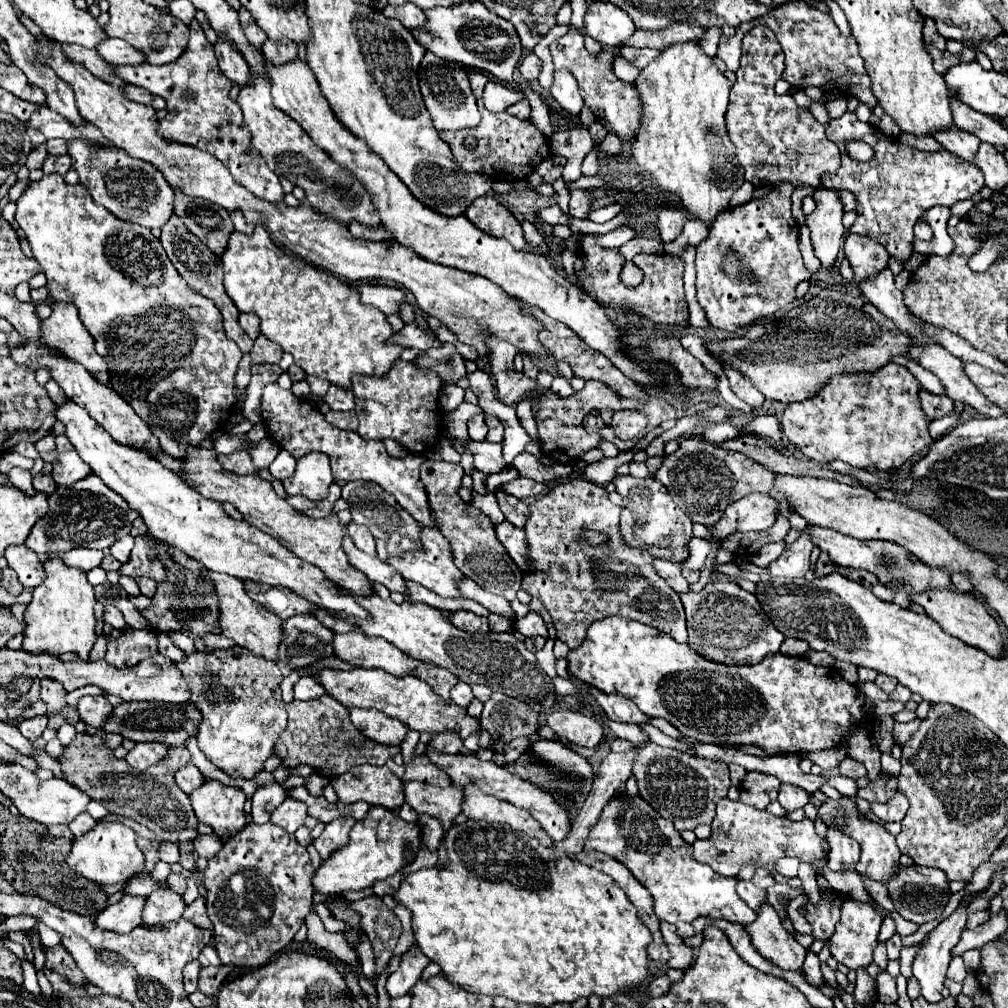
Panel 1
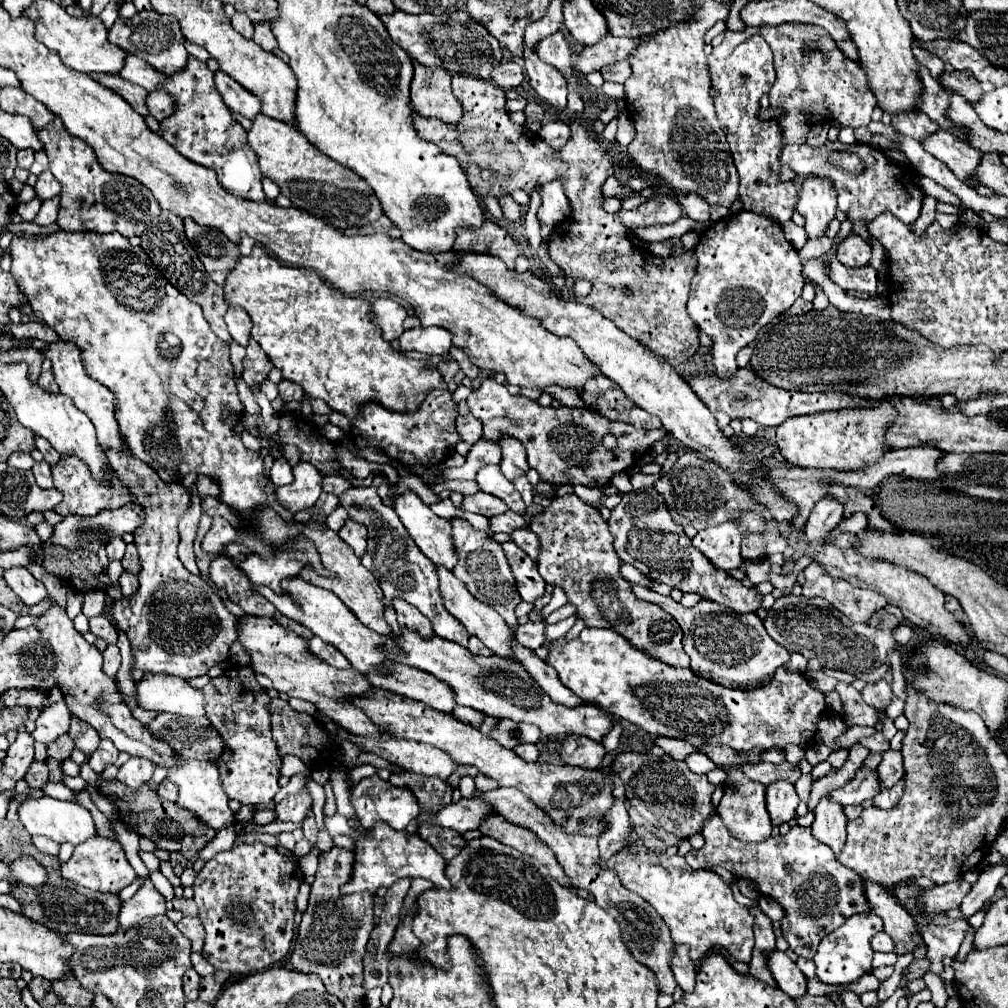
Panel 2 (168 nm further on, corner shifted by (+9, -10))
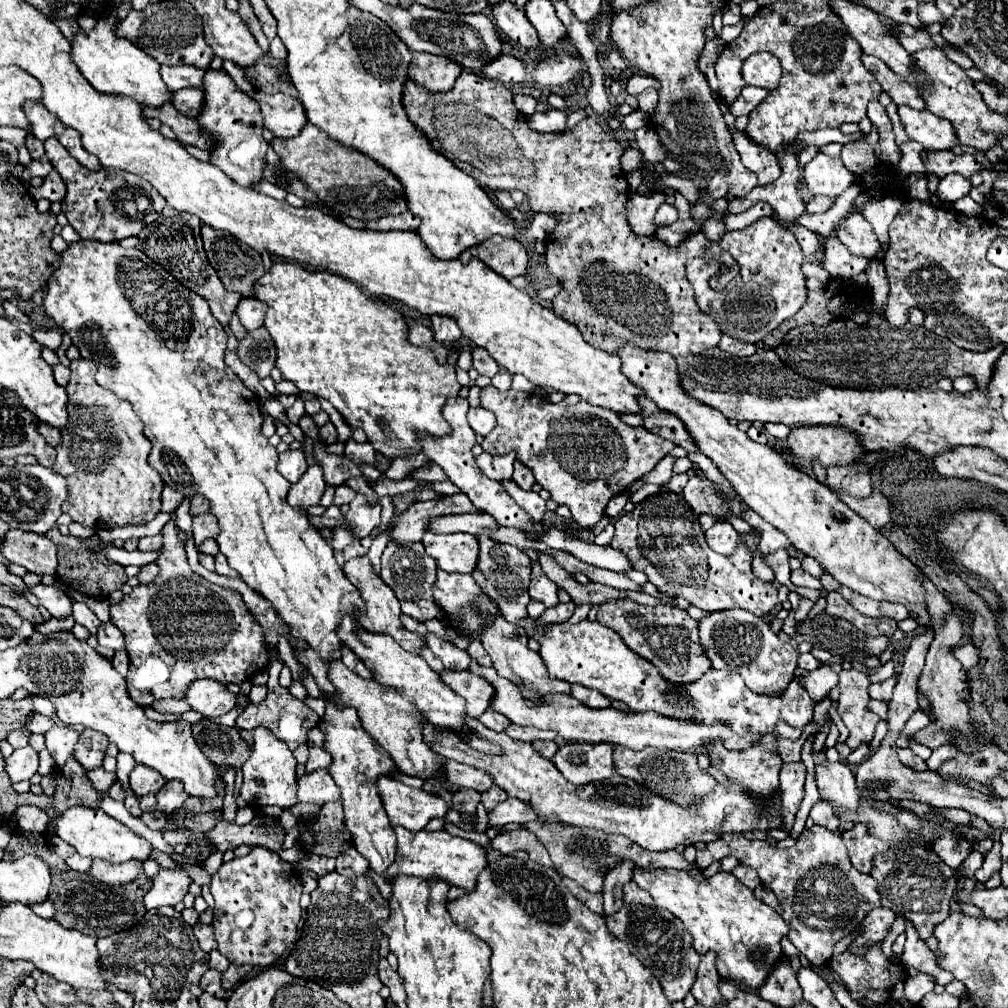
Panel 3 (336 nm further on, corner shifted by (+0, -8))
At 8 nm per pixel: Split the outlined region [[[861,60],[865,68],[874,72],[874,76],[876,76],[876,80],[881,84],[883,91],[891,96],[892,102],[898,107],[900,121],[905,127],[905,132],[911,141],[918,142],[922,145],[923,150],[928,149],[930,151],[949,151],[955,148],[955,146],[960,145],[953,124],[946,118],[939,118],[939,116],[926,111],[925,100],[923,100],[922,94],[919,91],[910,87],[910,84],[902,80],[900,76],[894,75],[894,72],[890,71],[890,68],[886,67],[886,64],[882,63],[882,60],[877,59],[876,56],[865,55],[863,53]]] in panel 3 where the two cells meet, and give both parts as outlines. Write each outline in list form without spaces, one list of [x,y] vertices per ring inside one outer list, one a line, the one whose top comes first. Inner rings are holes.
[[[863,53],[861,60],[865,68],[874,72],[874,76],[881,84],[883,91],[891,96],[892,102],[897,107],[904,105],[914,110],[926,111],[927,106],[922,94],[910,87],[910,84],[902,80],[900,76],[894,75],[894,72],[890,71],[890,68],[886,67],[886,64],[882,63],[881,59]]]
[[[898,106],[899,118],[911,141],[918,142],[922,149],[949,151],[960,145],[953,124],[928,111]]]

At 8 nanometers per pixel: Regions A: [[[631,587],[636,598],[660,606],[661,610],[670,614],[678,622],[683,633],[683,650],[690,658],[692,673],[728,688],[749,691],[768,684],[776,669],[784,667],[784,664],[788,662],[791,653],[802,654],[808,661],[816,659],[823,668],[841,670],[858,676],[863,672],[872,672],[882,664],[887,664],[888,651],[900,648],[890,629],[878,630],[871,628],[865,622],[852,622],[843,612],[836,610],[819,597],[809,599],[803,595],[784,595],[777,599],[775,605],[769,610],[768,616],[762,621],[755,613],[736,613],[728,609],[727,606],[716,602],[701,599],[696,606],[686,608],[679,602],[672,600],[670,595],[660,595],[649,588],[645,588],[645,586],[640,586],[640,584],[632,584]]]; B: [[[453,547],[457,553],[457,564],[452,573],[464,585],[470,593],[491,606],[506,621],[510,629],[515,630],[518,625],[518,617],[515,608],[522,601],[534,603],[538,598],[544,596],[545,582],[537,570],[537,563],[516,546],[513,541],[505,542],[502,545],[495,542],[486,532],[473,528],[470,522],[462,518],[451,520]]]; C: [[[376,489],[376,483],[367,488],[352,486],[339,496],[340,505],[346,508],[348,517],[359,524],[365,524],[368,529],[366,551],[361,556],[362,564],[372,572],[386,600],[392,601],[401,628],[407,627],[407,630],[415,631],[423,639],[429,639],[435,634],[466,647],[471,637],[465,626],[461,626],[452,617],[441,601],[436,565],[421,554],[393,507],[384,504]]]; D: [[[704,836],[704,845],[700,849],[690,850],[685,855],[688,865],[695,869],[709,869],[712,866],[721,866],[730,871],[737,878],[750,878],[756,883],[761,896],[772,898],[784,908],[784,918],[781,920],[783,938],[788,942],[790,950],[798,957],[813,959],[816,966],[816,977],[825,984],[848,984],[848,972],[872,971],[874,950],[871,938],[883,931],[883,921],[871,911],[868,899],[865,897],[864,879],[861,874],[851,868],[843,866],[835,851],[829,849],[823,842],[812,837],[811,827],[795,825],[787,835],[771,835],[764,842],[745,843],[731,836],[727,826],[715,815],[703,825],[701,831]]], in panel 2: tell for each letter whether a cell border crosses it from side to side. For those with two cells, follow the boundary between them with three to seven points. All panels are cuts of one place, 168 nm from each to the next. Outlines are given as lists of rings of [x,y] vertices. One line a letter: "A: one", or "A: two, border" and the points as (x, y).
A: two, border (763, 621), (762, 623), (767, 633), (791, 652)
B: two, border (501, 545), (515, 579), (516, 589), (523, 600)
C: two, border (391, 600), (399, 597), (413, 605), (428, 620), (434, 633)
D: two, border (870, 911), (854, 913), (835, 929), (827, 933), (816, 946), (813, 959)

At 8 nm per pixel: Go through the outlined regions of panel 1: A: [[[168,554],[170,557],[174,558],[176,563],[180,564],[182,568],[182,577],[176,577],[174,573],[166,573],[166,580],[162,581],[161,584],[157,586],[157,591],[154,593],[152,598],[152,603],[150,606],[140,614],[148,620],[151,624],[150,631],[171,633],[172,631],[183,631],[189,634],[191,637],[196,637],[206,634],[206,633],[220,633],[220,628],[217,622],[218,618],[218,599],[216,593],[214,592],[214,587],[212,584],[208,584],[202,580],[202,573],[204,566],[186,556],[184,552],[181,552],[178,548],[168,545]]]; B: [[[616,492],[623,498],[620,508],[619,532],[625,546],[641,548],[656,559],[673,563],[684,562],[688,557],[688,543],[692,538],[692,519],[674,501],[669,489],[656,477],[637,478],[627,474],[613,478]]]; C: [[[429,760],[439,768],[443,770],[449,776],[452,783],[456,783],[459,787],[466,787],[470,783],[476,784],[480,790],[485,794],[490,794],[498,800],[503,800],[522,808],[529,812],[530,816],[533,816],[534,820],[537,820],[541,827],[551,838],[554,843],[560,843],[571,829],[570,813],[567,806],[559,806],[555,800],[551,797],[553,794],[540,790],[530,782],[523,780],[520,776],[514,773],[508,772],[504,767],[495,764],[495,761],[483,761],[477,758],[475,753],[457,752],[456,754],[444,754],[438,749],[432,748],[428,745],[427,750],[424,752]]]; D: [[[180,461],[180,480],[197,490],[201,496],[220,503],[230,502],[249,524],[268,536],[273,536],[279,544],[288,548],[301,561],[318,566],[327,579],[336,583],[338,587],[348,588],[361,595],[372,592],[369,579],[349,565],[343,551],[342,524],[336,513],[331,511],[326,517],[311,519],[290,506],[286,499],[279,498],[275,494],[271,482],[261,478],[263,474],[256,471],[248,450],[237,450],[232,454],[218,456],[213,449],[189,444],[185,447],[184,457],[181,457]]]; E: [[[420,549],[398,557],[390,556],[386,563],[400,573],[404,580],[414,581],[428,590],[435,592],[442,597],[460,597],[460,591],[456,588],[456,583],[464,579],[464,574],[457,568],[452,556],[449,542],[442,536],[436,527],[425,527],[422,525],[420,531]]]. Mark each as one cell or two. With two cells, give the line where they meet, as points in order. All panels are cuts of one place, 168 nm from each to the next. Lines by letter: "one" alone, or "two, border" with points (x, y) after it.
A: one
B: one
C: one
D: two, border (217, 455), (216, 459), (222, 467), (237, 474), (253, 473), (255, 470)
E: one

